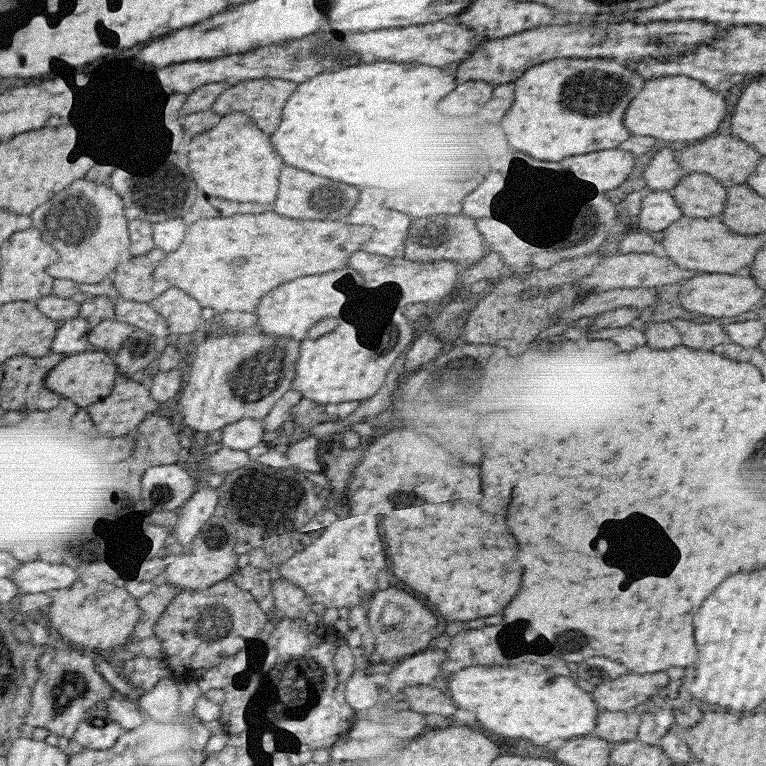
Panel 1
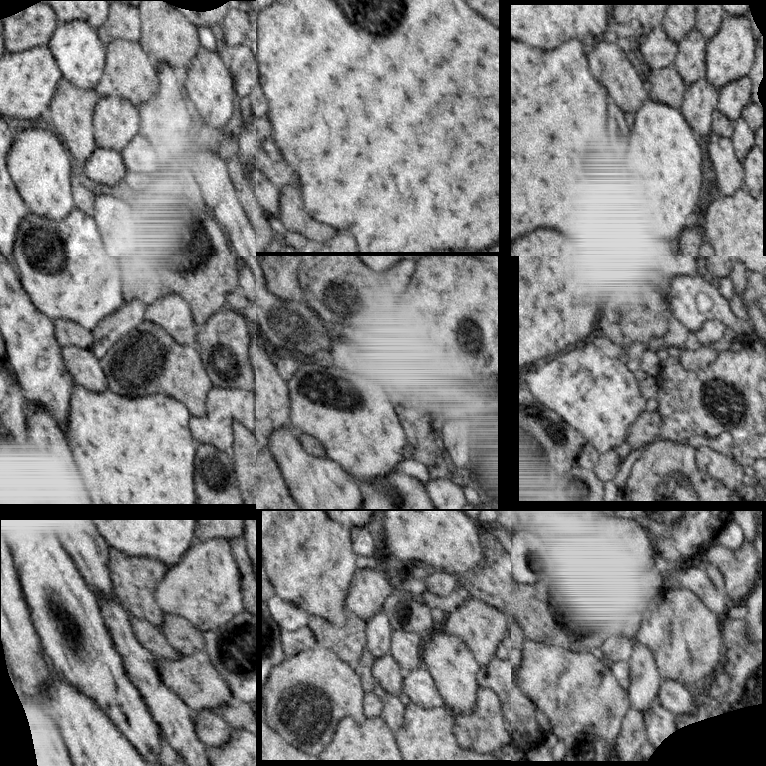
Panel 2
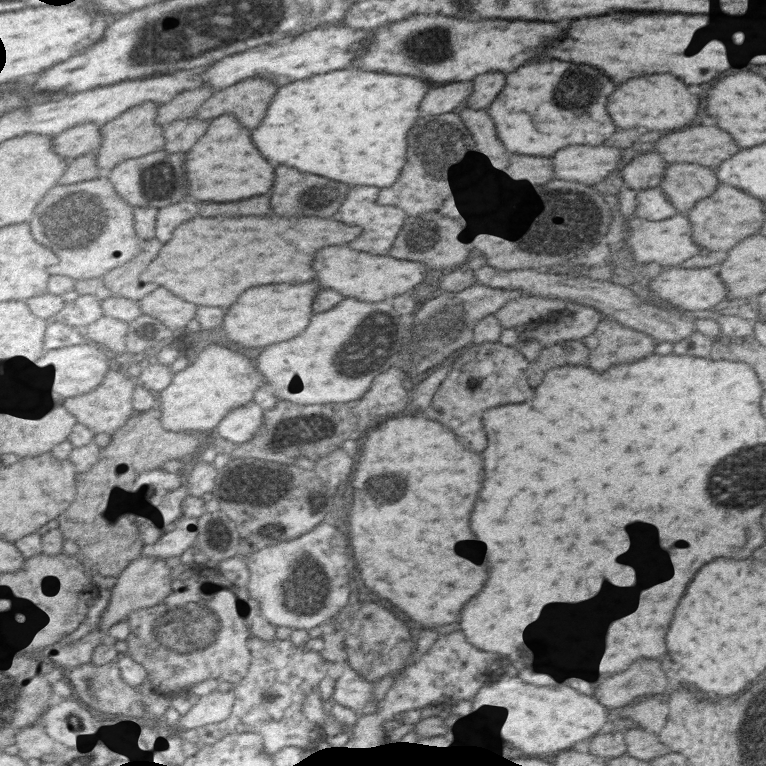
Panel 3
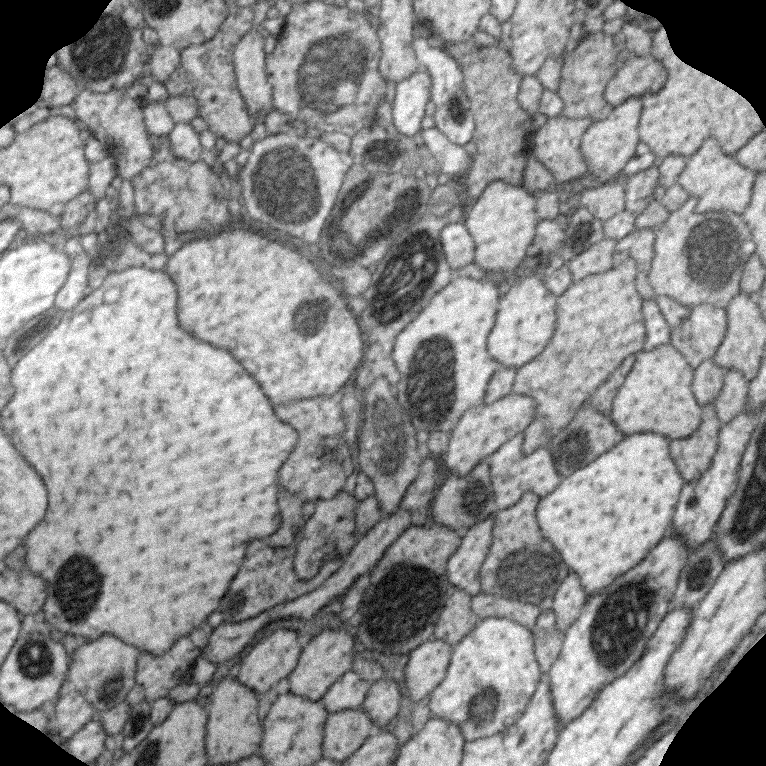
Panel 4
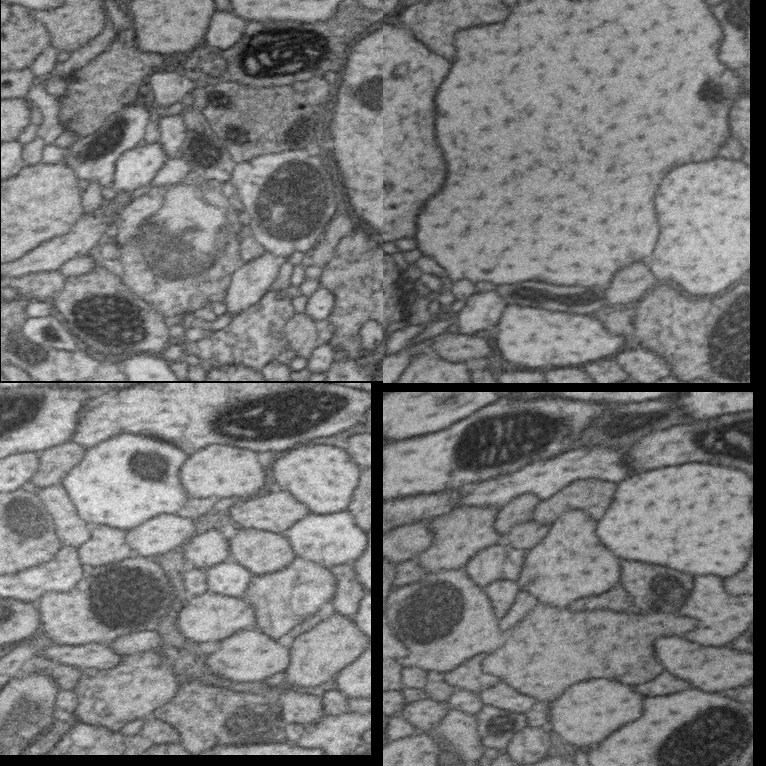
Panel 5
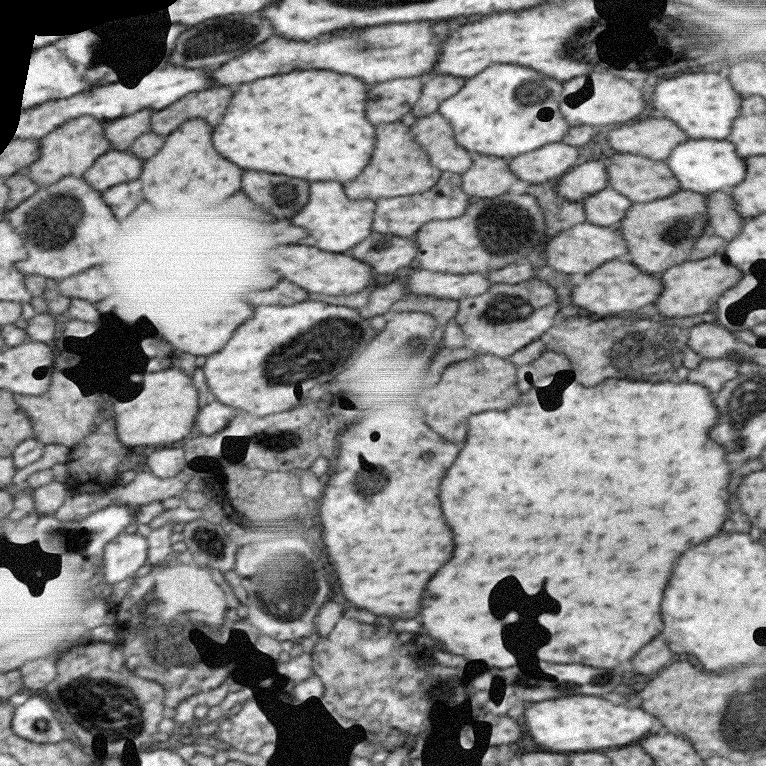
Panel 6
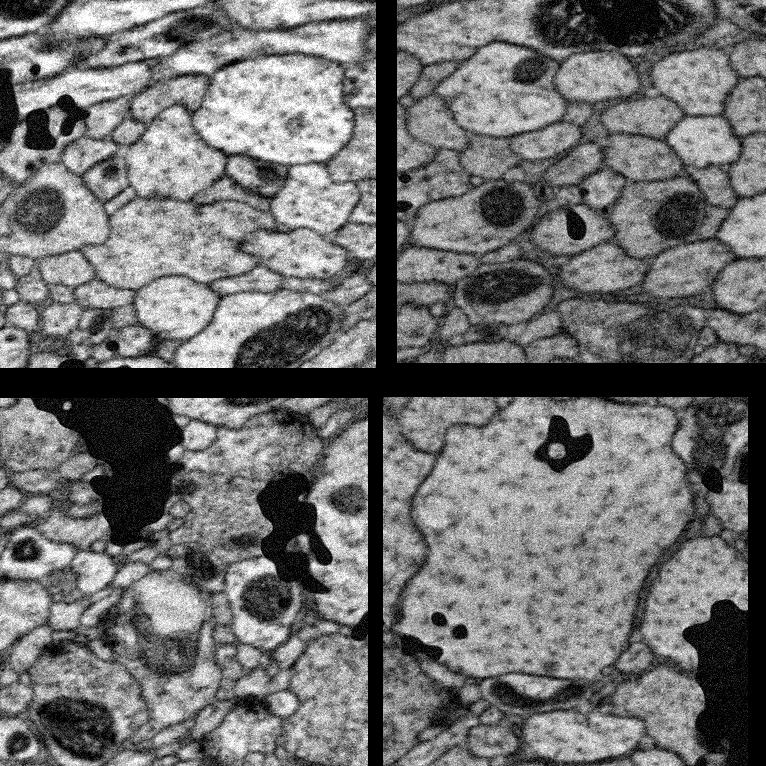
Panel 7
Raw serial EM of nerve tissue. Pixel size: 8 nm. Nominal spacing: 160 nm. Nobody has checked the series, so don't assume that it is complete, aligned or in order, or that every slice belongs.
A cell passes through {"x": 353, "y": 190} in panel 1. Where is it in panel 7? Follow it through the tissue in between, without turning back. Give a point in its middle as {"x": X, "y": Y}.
{"x": 266, "y": 179}

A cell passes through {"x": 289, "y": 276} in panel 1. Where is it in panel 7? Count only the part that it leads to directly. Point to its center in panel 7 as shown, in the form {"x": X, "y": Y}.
{"x": 205, "y": 242}

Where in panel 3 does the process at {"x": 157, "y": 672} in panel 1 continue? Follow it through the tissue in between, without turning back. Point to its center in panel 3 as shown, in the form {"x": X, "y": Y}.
{"x": 102, "y": 687}

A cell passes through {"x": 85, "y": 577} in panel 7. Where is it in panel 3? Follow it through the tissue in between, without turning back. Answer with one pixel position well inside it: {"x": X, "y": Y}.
{"x": 176, "y": 543}

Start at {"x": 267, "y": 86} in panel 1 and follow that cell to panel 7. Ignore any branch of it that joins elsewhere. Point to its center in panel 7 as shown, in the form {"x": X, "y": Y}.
{"x": 190, "y": 91}

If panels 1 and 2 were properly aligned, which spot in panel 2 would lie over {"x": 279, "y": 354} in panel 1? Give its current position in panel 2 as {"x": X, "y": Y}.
{"x": 358, "y": 475}

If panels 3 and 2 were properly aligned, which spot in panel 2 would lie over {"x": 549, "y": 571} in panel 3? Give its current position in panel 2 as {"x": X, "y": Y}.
{"x": 520, "y": 180}

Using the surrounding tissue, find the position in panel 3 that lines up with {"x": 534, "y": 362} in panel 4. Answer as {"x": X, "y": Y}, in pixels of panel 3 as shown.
{"x": 268, "y": 283}

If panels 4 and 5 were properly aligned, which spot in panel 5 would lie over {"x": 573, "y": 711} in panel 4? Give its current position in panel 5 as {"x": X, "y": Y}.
{"x": 109, "y": 395}

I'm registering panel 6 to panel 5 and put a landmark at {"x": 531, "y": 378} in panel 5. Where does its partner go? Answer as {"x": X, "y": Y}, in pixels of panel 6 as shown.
{"x": 547, "y": 762}

